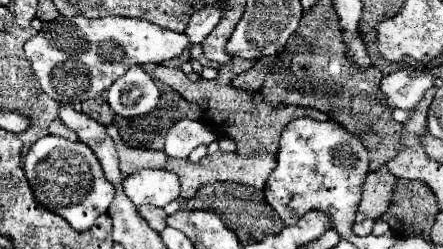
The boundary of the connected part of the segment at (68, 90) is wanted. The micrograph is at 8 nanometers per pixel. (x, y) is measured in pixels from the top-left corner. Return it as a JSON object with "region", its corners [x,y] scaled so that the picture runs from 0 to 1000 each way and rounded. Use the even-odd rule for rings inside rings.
{"region":[[[131,64],[117,88],[95,88],[95,120],[72,145],[54,177],[54,217],[59,241],[72,257],[72,281],[95,345],[95,361],[126,410],[135,418],[181,418],[190,402],[217,394],[230,369],[239,369],[262,313],[275,305],[298,257],[361,257],[370,241],[406,225],[424,185],[424,161],[415,137],[361,112],[343,88],[330,88],[321,72],[275,72],[275,64],[244,64],[244,72],[221,72],[221,80],[199,80],[190,64],[167,64],[167,72],[144,72]]]}

